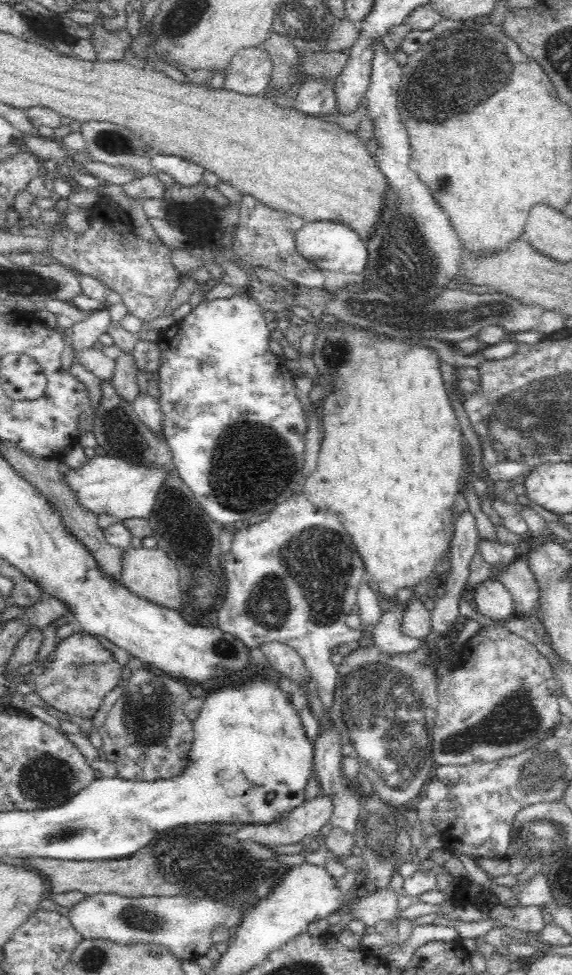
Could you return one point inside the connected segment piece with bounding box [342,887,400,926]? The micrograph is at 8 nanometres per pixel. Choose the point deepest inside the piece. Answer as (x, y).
(383, 905)

